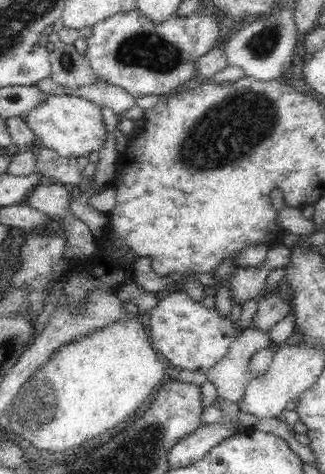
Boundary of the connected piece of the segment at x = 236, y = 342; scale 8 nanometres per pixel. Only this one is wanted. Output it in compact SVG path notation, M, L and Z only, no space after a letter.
M244 329L230 344L224 358L220 358L206 373L208 383L214 385L215 396L226 398L234 404L242 400L244 388L253 379L249 362L256 351L271 348L268 333L258 329Z

